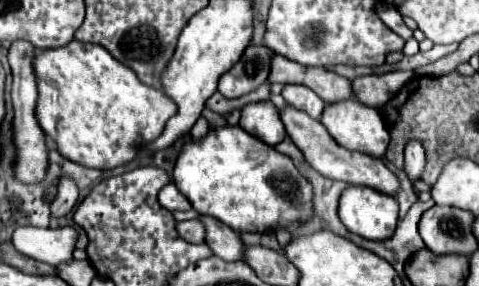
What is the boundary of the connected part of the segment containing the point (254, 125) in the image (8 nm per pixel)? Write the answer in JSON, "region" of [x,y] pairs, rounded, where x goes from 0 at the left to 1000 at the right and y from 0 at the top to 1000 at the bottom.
{"region":[[[566,350],[511,364],[503,385],[499,441],[511,462],[520,462],[524,476],[553,497],[557,510],[574,510],[599,476],[582,385],[574,378],[574,364]]]}

